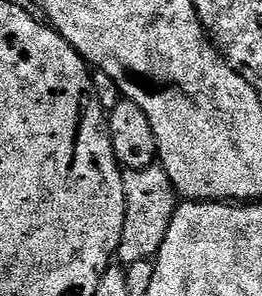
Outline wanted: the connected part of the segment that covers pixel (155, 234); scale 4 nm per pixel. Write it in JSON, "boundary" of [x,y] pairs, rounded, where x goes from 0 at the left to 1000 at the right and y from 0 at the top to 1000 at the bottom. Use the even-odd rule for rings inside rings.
{"boundary":[[[588,551],[546,574],[500,574],[469,595],[477,649],[477,736],[462,828],[447,838],[443,878],[466,899],[489,899],[534,878],[595,872],[607,834],[637,794],[637,767],[683,689],[683,669],[660,639],[653,605]]]}

